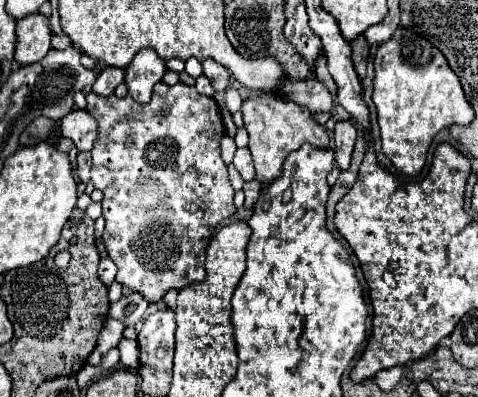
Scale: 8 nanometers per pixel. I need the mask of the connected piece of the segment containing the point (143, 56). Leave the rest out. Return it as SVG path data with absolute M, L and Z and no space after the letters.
M146 49L140 51L132 63L126 67L124 83L128 93L138 103L148 103L152 95L152 87L162 79L166 73L166 63L156 55L156 51Z

